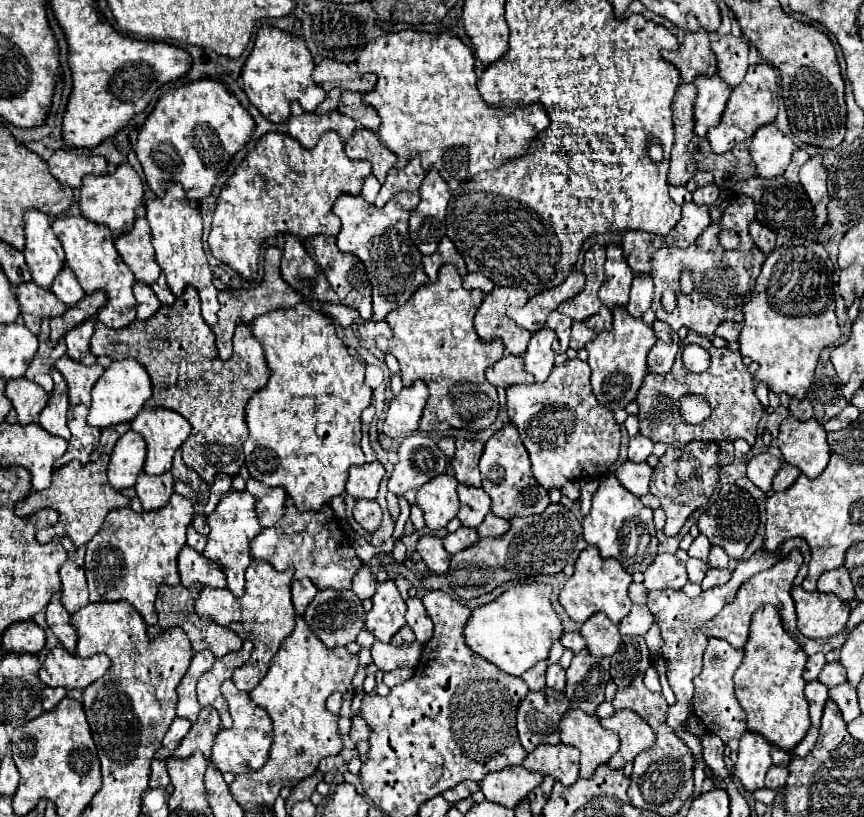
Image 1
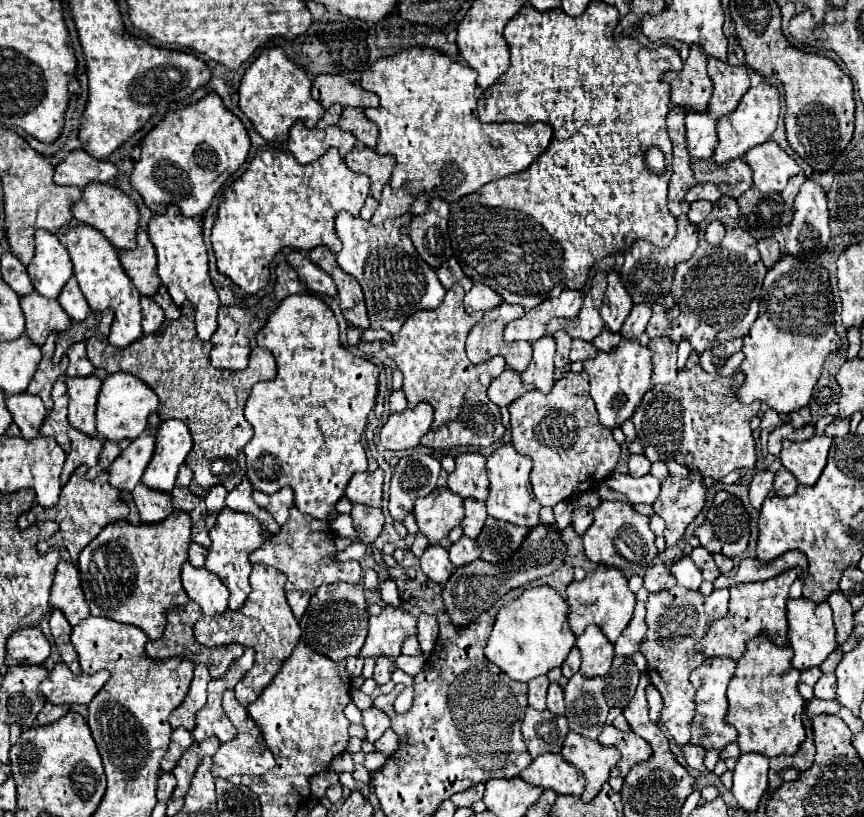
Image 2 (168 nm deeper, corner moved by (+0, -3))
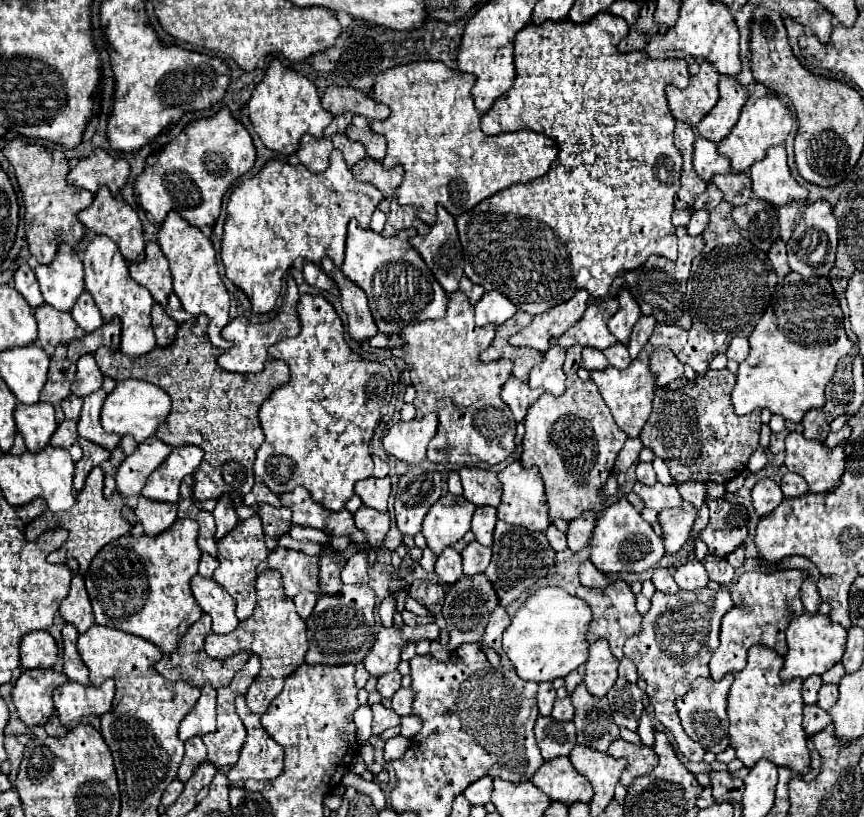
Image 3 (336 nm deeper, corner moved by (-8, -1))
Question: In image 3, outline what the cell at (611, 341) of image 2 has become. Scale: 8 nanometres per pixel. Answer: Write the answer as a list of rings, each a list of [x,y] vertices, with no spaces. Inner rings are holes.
[[[615,343],[615,345],[607,347],[607,351],[603,351],[603,353],[607,355],[609,363],[617,369],[625,369],[631,363],[631,357],[627,353],[627,345],[623,345],[623,343]]]

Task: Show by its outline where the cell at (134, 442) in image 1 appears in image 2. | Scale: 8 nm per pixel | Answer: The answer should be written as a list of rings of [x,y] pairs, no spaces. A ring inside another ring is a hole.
[[[139,435],[131,445],[109,465],[109,483],[119,491],[133,491],[141,481],[145,467],[155,451],[155,435]]]

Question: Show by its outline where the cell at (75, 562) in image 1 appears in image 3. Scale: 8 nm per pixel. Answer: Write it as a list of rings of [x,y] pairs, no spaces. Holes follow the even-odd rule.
[[[73,573],[73,579],[71,579],[71,591],[69,595],[61,601],[59,605],[59,613],[61,617],[75,625],[79,633],[85,633],[93,623],[93,609],[91,609],[91,601],[89,601],[89,595],[85,591],[85,583],[83,583],[83,577],[79,573]]]

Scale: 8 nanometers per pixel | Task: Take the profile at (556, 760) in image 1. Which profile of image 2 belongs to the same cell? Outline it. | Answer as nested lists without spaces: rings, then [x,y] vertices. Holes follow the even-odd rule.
[[[539,755],[519,777],[529,785],[553,789],[557,795],[581,795],[585,789],[585,777],[561,755]]]

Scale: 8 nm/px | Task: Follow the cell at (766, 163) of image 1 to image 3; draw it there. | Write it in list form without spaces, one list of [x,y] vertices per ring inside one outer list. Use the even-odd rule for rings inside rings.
[[[785,145],[771,147],[771,151],[767,151],[759,163],[751,165],[749,175],[755,195],[777,207],[793,199],[805,199],[809,195],[807,187],[799,185],[795,177],[791,177]]]

